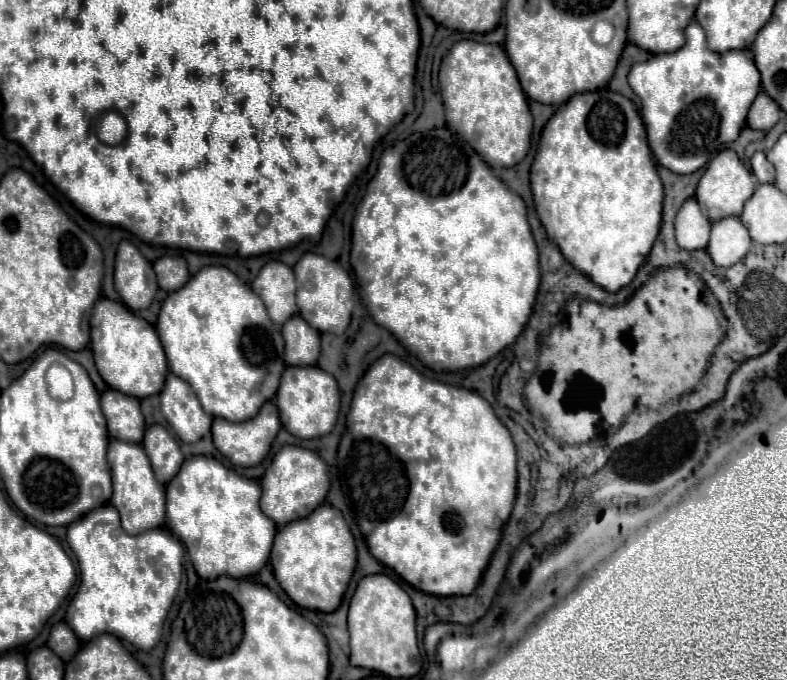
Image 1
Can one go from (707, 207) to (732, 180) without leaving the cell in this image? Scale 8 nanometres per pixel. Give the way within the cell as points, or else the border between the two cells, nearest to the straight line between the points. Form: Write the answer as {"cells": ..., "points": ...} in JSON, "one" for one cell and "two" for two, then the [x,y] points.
{"cells":"one","points":[[720,192]]}

